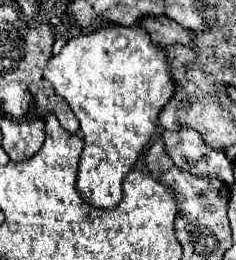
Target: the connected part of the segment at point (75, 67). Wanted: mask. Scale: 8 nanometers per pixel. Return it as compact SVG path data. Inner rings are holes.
M103 25L97 31L67 41L67 45L47 63L43 77L53 85L55 93L59 93L69 103L83 131L85 147L81 153L77 175L79 195L91 205L97 205L101 209L113 209L121 201L121 183L125 175L131 171L133 163L137 161L157 127L159 111L169 103L169 99L177 91L177 83L171 77L169 59L165 51L153 45L149 33L139 25Z

